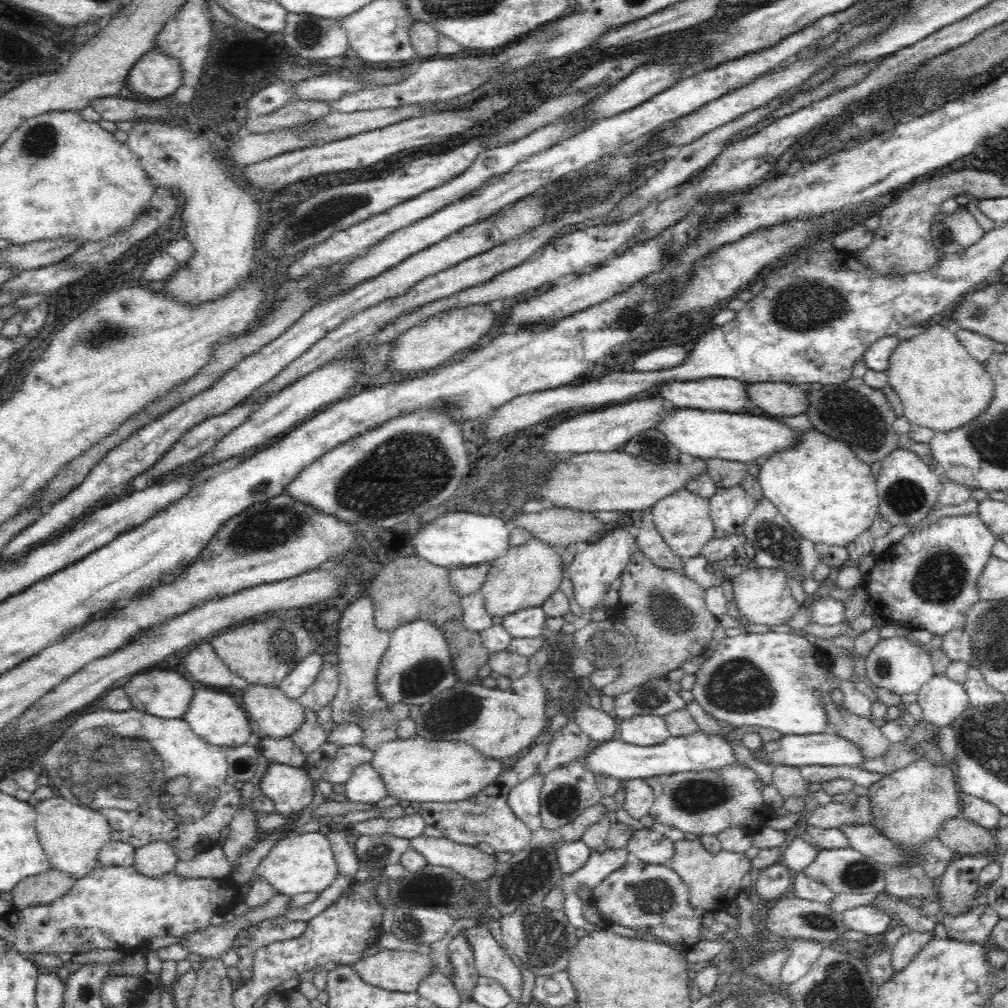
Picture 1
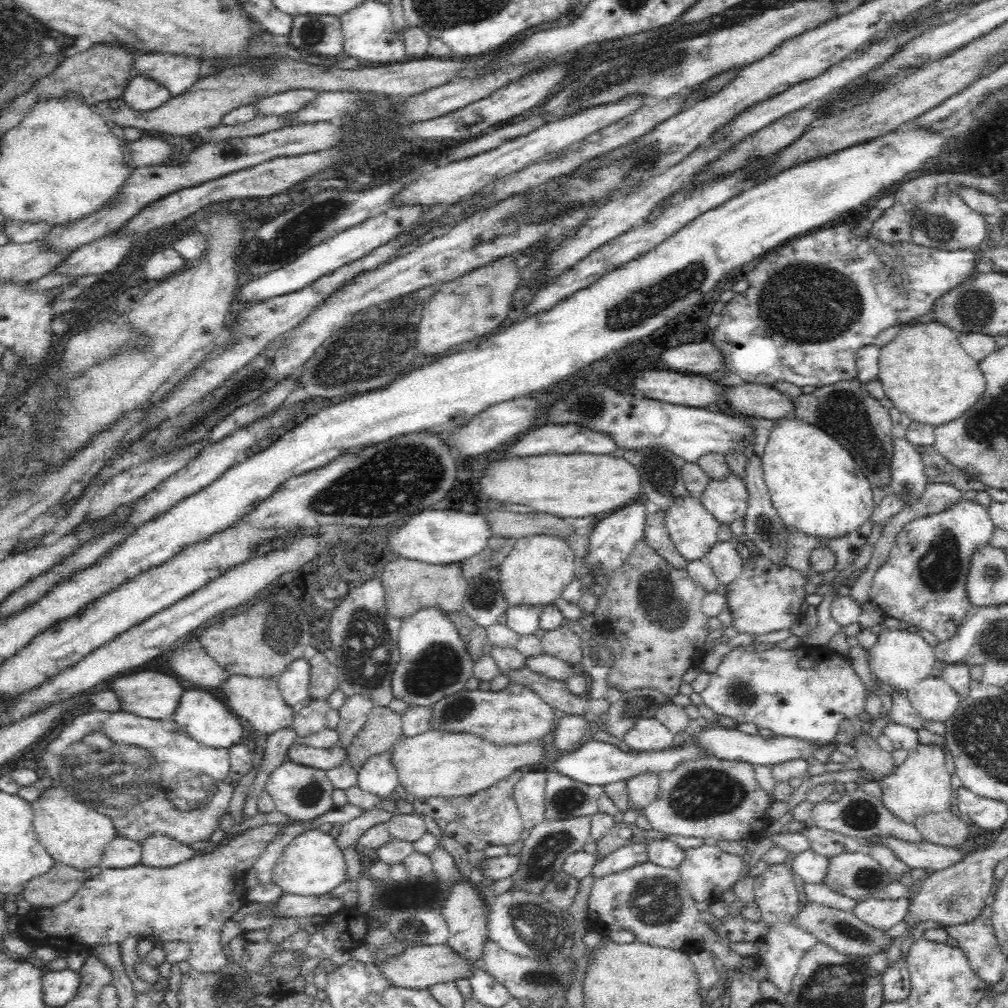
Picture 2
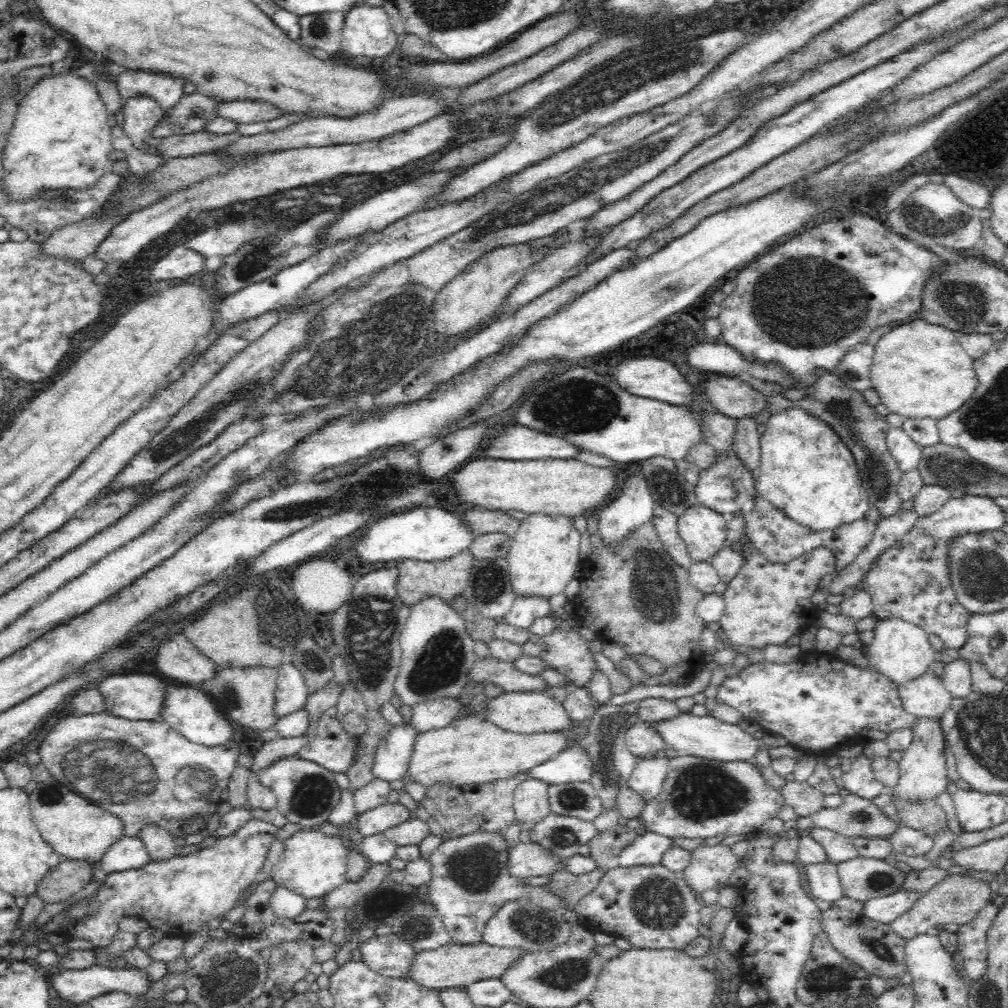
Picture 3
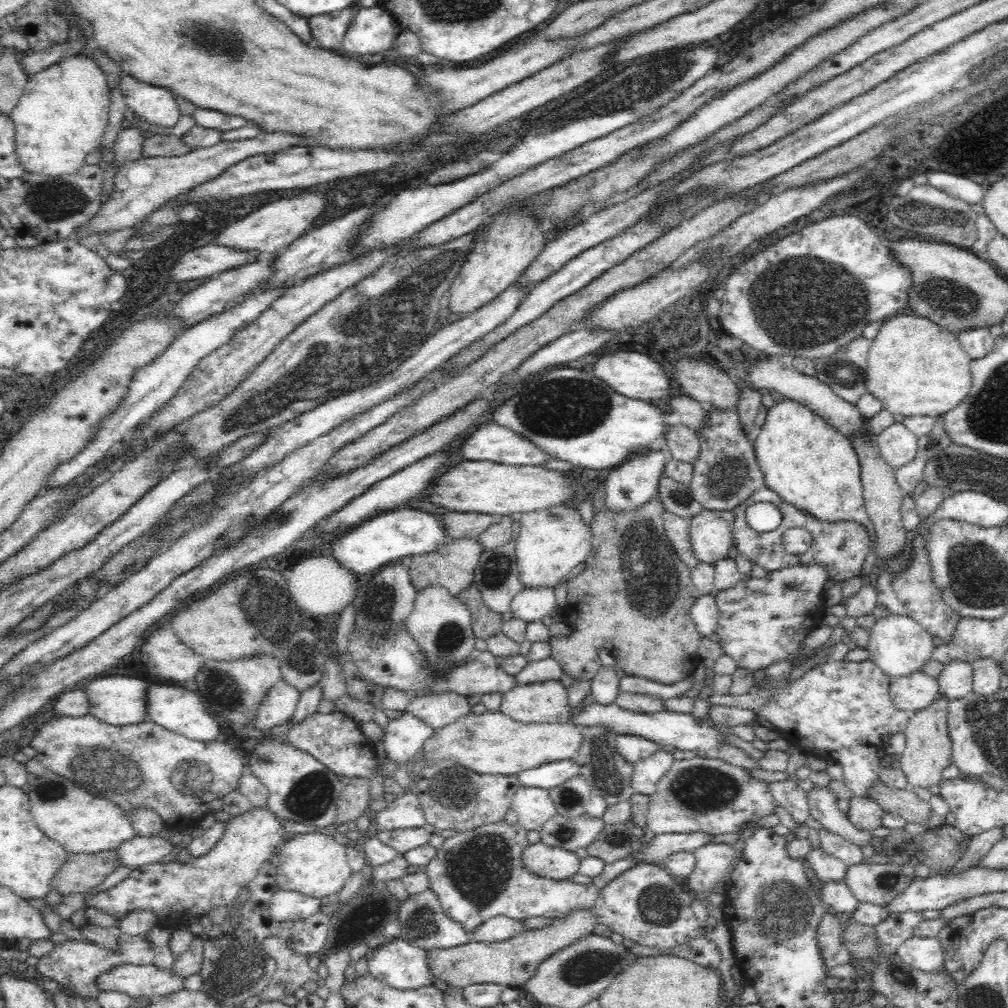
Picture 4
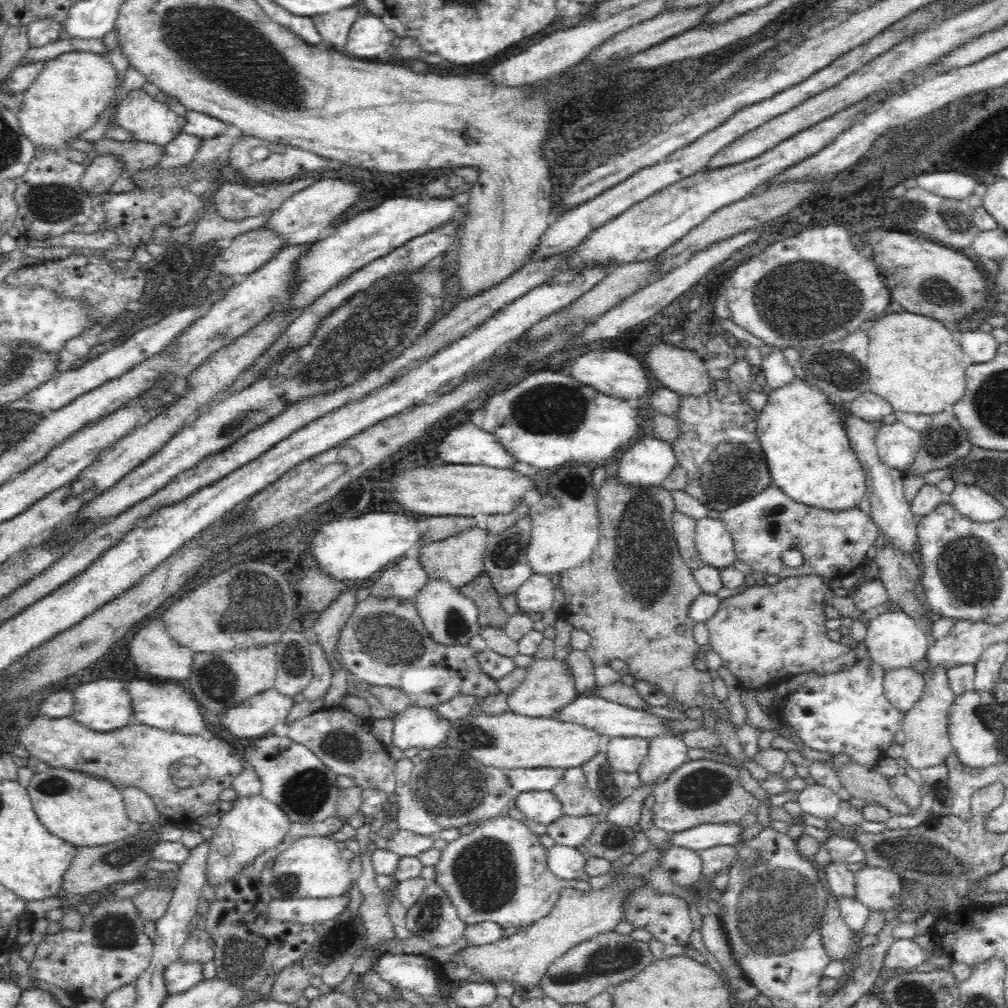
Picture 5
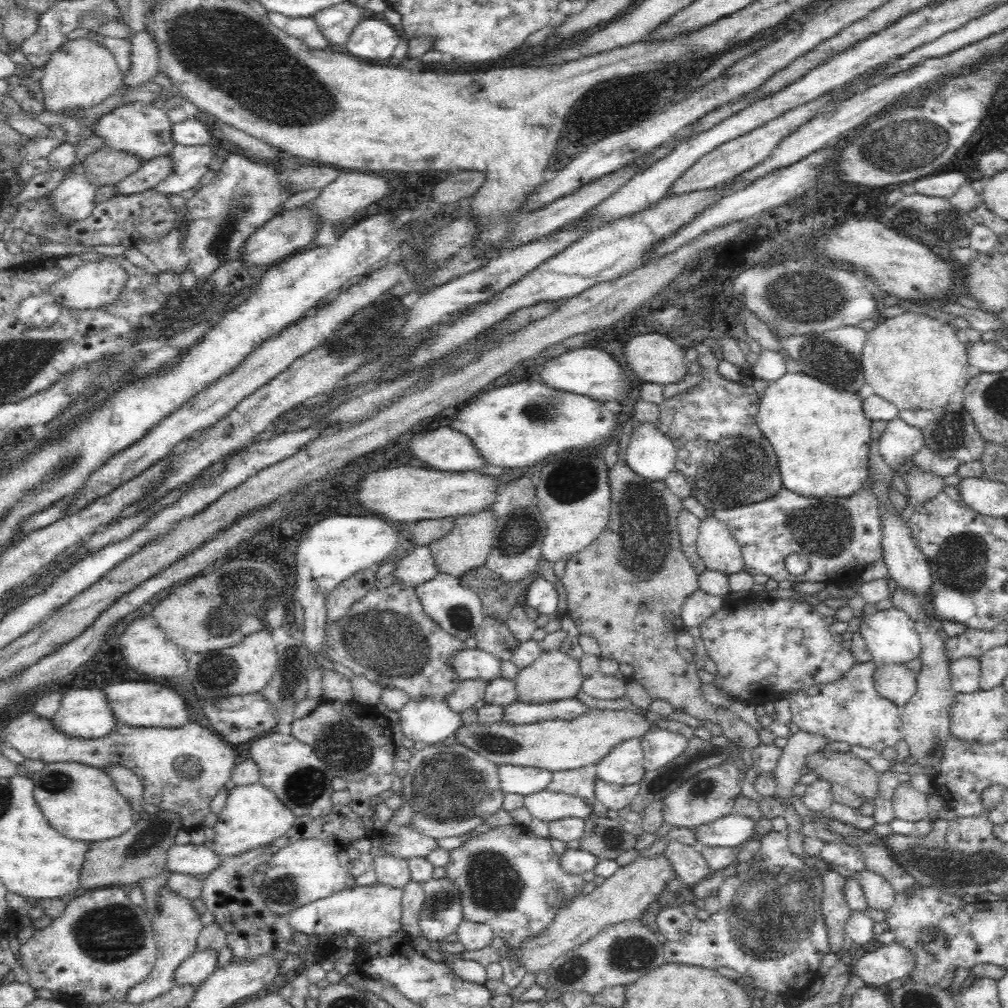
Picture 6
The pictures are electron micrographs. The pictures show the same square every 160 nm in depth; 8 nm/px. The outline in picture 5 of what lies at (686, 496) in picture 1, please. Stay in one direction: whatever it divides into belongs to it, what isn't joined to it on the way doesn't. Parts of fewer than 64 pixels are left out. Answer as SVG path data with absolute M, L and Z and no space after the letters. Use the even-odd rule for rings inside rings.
M720 518L696 520L695 548L704 565L724 569L737 560L729 530Z

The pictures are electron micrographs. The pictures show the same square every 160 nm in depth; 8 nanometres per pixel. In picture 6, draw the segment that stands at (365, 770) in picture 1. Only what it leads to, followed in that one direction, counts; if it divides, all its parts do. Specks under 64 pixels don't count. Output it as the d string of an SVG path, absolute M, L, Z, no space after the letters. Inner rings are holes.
M442 698L410 700L399 713L404 738L425 745L441 744L453 736L462 723L460 713L450 710L446 699Z

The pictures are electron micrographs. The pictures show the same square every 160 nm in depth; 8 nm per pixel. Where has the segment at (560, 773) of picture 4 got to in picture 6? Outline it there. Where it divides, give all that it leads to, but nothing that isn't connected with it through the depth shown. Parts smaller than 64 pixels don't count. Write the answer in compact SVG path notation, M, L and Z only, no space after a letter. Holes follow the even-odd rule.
M498 765L500 784L504 793L528 796L546 790L552 782L552 771L538 767Z

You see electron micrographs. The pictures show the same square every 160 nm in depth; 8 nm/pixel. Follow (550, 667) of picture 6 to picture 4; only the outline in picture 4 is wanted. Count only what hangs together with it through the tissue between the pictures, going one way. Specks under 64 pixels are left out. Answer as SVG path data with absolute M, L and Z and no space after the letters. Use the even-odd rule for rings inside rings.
M561 682L522 684L502 695L499 710L522 723L567 723L573 714Z

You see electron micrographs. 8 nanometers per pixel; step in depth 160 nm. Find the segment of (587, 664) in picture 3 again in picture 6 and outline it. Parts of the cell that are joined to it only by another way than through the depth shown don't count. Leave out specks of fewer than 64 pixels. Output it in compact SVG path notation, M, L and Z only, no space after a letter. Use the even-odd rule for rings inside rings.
M618 463L608 472L608 486L612 504L606 529L586 550L566 562L566 572L560 581L568 594L566 616L574 621L579 633L596 638L601 659L633 666L632 678L646 689L652 699L666 700L672 708L706 722L737 746L753 749L760 744L756 729L731 710L707 701L694 663L685 661L678 652L675 638L684 629L682 606L690 594L699 590L699 575L686 559L679 538L677 518L683 509L682 499L664 481L642 478L626 463Z

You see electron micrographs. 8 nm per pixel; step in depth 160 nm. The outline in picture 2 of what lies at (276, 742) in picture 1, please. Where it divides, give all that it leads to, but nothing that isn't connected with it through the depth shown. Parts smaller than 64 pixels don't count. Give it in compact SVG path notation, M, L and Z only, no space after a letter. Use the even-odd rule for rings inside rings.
M297 740L289 746L285 759L304 766L330 770L330 768L338 766L346 756L347 749L338 745L321 749L306 746Z

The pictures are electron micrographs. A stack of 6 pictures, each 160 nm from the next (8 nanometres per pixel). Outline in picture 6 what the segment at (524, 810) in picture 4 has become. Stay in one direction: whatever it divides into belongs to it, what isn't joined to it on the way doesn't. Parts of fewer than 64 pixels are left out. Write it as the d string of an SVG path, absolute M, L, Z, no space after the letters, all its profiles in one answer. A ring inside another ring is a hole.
M548 788L524 797L524 807L533 818L547 824L566 816L580 816L582 819L592 817L592 808L582 799L564 793L552 792Z

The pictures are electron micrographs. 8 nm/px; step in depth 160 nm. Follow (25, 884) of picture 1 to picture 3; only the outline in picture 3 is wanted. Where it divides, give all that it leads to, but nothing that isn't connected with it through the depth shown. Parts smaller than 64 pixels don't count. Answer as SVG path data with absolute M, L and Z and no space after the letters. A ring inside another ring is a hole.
M61 860L46 873L46 876L38 882L36 886L35 895L43 900L44 904L56 905L62 903L72 894L81 891L92 880L94 874L92 873L92 866L86 861L77 860Z

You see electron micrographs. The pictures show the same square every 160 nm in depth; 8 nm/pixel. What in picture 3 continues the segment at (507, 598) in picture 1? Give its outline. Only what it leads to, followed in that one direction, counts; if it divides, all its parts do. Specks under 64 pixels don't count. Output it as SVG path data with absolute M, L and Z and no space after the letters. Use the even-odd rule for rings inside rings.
M534 513L522 519L506 556L514 595L549 600L564 593L566 586L575 579L581 563L580 539L581 534L570 517Z

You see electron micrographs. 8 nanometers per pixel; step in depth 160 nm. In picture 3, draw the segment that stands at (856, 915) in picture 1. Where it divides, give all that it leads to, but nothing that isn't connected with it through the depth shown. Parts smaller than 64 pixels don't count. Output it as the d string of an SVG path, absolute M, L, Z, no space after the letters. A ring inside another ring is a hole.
M898 890L880 898L870 898L863 902L862 914L874 922L889 925L901 914L907 913L920 896L922 893Z

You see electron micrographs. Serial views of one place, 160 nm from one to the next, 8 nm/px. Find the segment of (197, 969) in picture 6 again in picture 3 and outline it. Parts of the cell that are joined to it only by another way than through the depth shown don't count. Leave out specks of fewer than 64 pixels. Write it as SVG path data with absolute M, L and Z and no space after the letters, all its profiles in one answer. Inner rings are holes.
M92 965L84 970L72 970L71 968L64 968L58 974L52 975L52 987L60 996L64 998L70 1005L78 1005L80 1003L88 1002L91 998L100 994L118 990L131 994L132 996L142 996L148 986L150 986L150 978L146 971L138 970L136 967L130 968L110 968L104 965Z

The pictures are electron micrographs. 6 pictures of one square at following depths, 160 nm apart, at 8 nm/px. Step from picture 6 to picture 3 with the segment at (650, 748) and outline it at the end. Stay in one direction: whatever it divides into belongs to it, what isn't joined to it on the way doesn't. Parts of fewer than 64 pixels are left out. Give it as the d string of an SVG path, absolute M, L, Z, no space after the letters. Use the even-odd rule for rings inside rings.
M643 758L638 760L627 786L638 793L644 801L657 797L661 793L664 779L669 771L669 759L664 758Z

